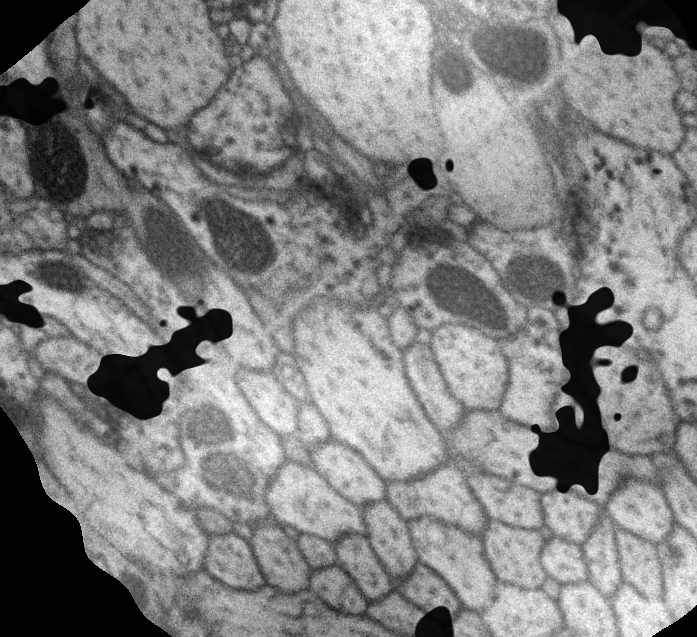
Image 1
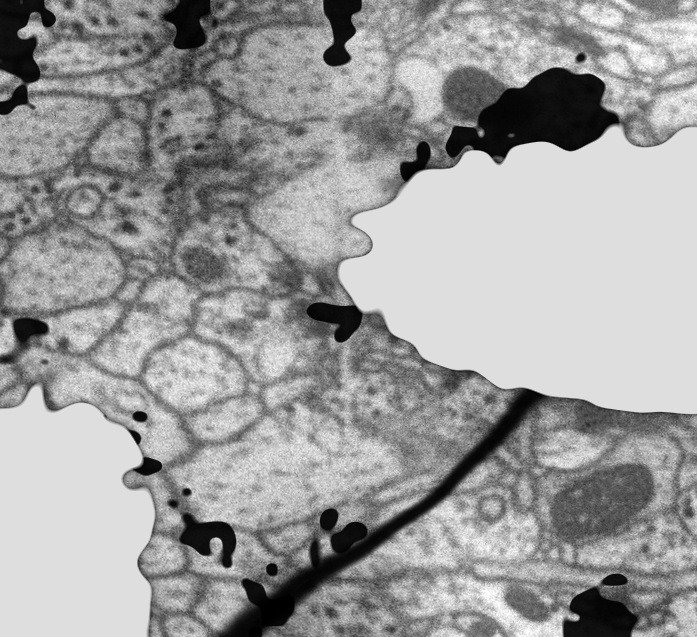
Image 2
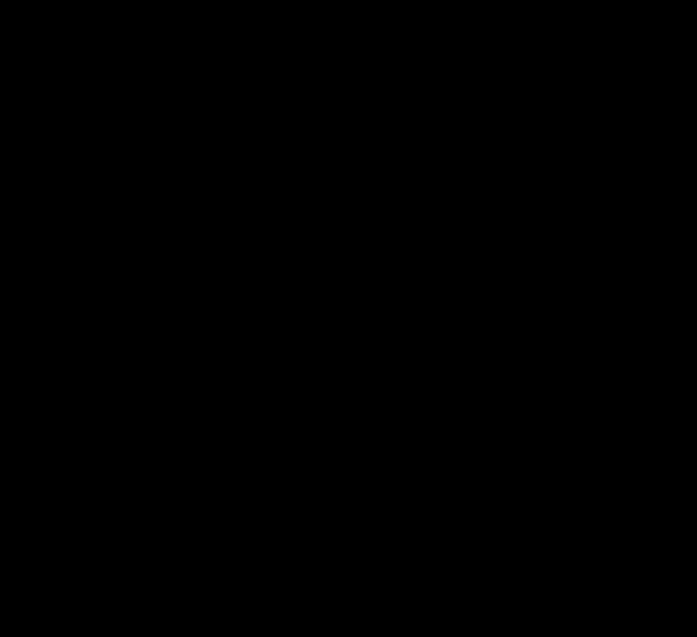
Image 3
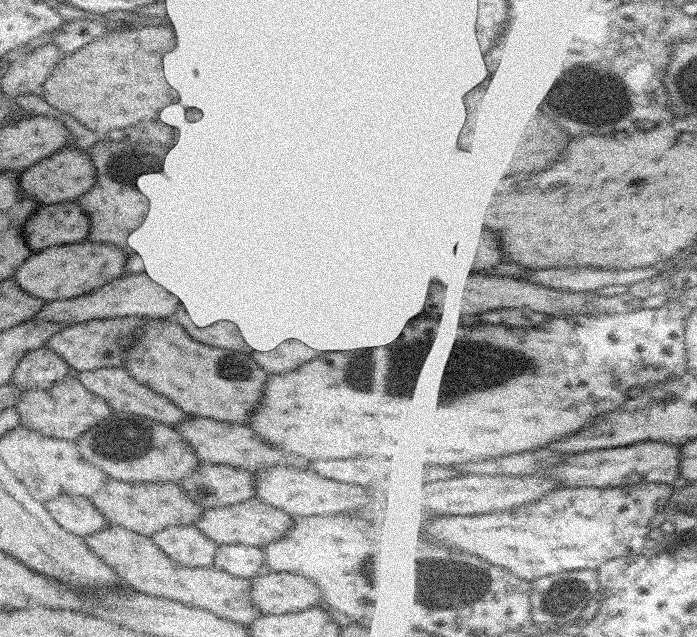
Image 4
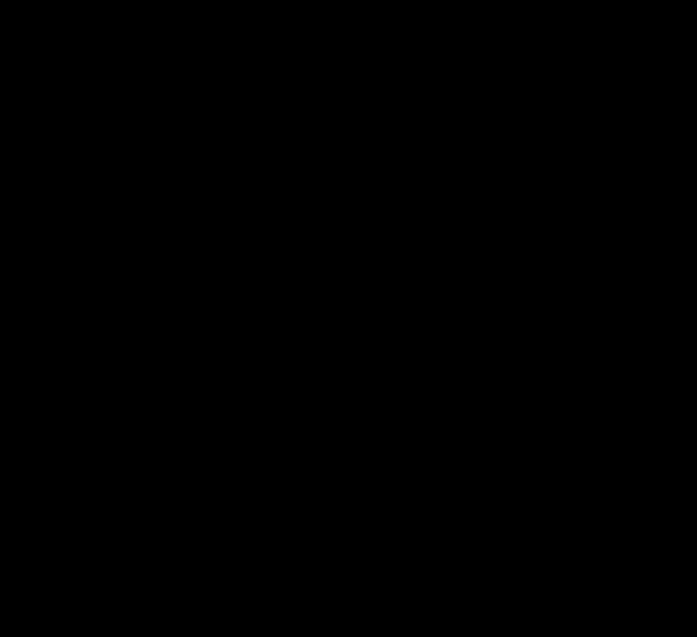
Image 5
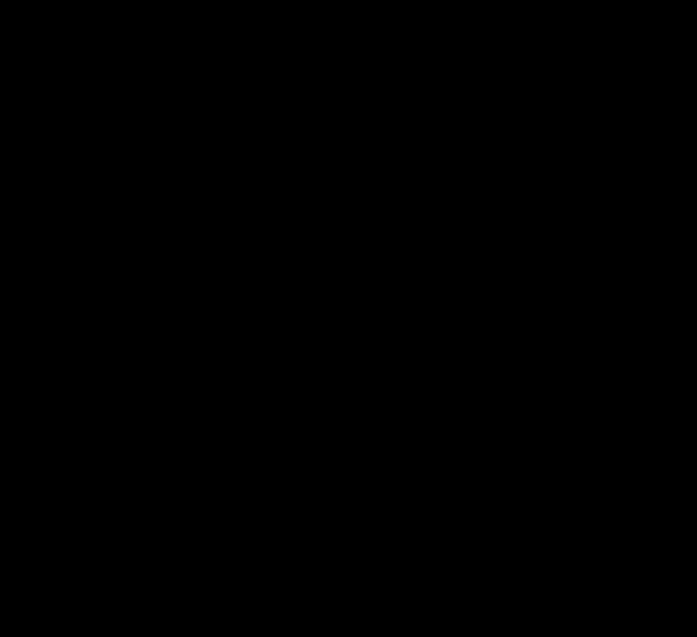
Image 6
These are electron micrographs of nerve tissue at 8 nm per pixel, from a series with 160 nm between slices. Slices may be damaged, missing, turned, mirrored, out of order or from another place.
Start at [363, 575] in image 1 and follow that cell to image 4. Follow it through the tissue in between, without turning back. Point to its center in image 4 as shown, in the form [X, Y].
[251, 524]

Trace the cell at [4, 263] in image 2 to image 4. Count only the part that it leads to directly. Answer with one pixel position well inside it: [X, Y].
[138, 199]

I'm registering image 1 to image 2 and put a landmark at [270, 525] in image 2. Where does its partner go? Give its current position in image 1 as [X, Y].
[316, 405]

